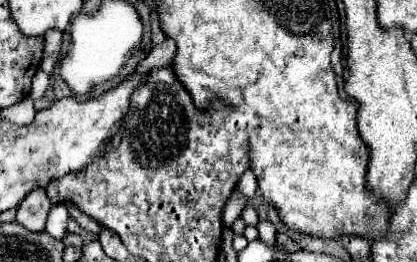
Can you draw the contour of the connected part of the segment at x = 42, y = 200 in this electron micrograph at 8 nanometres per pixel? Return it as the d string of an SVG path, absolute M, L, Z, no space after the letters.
M36 188L36 190L32 190L32 194L28 194L24 198L24 202L20 202L16 222L22 224L28 230L40 232L46 226L46 218L48 218L48 212L50 212L52 206L54 204L46 196L46 190L44 188Z

